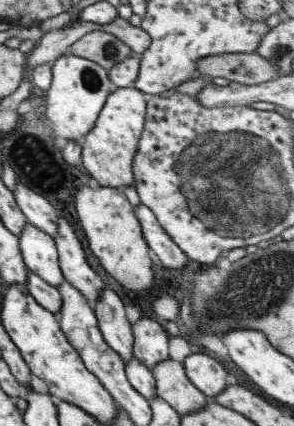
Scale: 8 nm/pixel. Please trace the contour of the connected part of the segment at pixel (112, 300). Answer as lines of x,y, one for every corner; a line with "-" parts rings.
108,287
101,289
93,307
102,339
122,359
123,365
132,357
133,335
119,296

